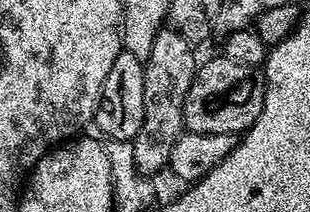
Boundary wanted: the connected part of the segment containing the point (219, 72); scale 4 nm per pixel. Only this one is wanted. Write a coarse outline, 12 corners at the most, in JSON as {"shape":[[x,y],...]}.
{"shape":[[215,55],[184,99],[192,133],[241,135],[264,107],[259,70]]}

